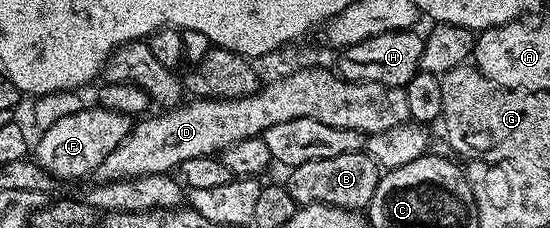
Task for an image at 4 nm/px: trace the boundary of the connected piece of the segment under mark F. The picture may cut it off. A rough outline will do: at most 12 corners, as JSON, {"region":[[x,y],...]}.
{"region":[[83,106],[43,130],[32,155],[78,179],[124,141],[131,116]]}

